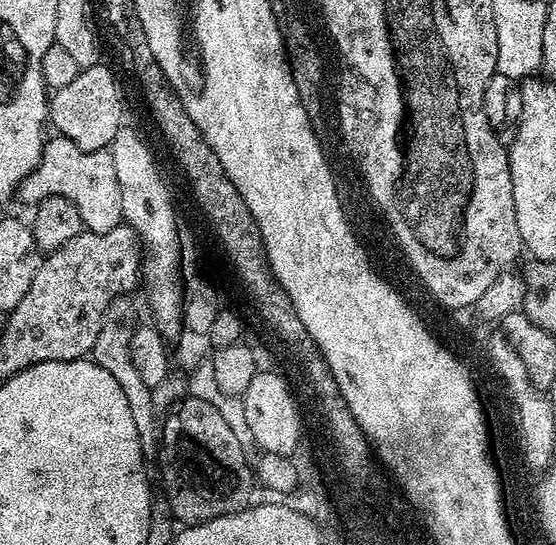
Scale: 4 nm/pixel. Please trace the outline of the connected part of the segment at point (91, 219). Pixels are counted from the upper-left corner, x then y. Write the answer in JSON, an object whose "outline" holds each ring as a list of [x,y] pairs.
{"outline":[[[54,134],[41,148],[41,160],[30,175],[19,184],[19,199],[36,205],[47,197],[67,197],[75,209],[79,209],[84,230],[107,233],[122,226],[121,186],[115,173],[112,150],[88,151],[75,145],[65,135]]]}

